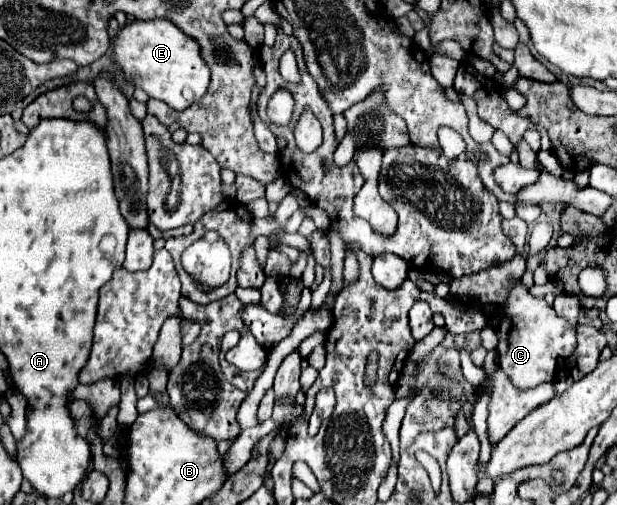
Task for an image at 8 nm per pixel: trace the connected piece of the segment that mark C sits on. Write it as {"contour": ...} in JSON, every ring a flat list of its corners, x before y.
{"contour":[[521,279,511,283,507,299,495,307,495,311,491,313,491,321,499,337,497,343,499,369,521,391,553,381,557,359,569,357,577,345,575,327,569,325,567,319,555,315,553,307,547,301,533,297,529,293,529,287,523,285]]}

